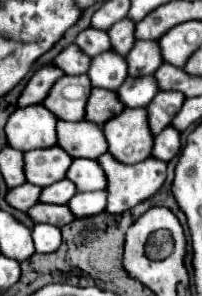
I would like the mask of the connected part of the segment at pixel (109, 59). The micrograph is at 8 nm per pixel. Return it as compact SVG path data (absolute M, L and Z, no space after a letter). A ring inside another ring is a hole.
M114 50L98 54L92 58L92 66L88 70L88 76L92 80L92 86L96 86L96 88L118 90L118 86L122 86L122 82L128 76L126 58Z

